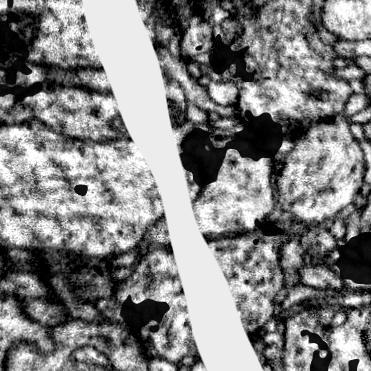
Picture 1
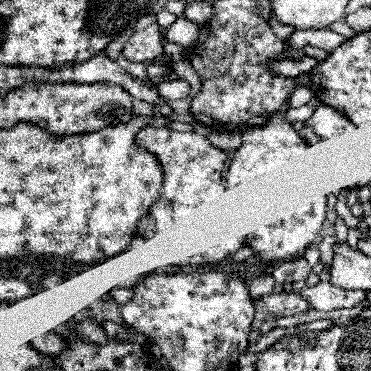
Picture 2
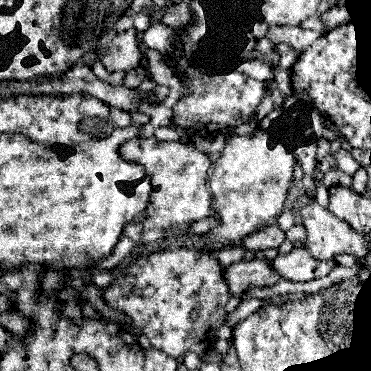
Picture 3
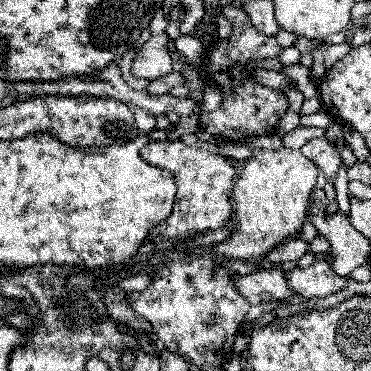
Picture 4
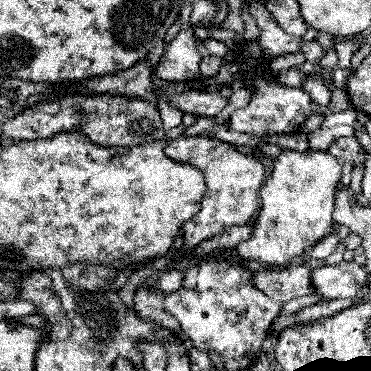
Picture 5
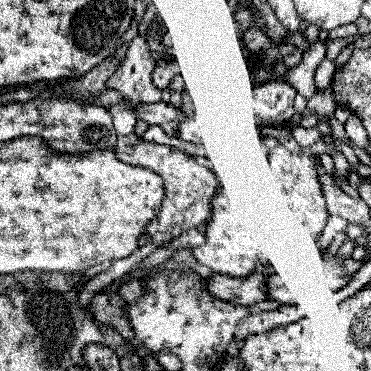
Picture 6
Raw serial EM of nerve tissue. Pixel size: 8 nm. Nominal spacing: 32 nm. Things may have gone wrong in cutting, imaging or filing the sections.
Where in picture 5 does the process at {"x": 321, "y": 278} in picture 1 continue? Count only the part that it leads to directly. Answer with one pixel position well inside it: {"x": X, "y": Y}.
{"x": 283, "y": 286}

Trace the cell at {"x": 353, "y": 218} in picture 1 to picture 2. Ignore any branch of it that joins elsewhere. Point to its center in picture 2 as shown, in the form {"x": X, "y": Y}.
{"x": 326, "y": 249}

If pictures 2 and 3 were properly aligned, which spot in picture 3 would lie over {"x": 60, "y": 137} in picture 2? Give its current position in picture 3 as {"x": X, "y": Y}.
{"x": 42, "y": 149}

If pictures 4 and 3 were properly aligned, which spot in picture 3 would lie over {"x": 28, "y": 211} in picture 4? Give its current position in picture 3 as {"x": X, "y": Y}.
{"x": 6, "y": 210}

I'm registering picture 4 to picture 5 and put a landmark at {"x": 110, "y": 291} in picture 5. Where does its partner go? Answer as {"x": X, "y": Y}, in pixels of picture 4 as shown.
{"x": 82, "y": 291}

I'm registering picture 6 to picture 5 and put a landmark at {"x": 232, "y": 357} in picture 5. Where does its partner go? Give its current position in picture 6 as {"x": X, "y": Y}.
{"x": 193, "y": 361}

